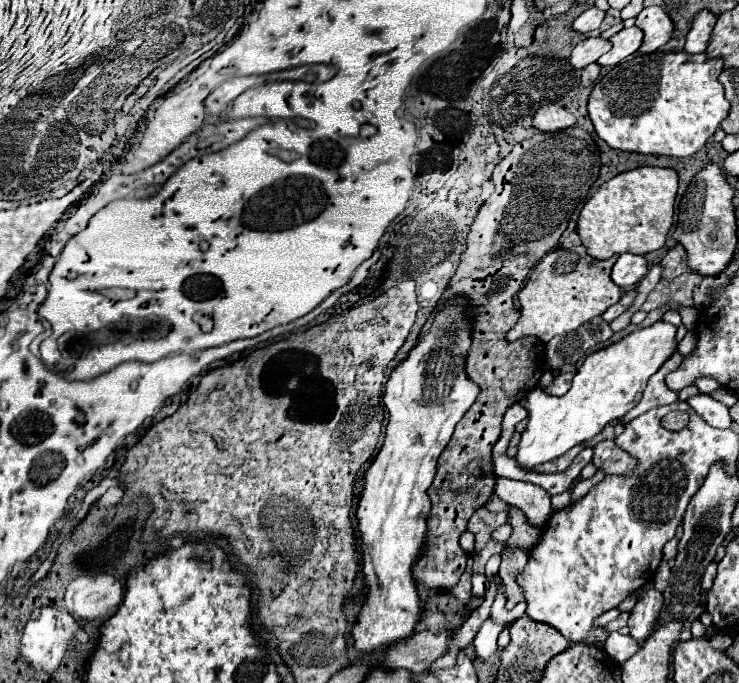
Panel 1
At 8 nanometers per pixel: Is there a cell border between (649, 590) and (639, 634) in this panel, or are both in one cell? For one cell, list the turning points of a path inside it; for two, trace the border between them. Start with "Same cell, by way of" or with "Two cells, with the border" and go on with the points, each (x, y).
Same cell, by way of (645, 621)

